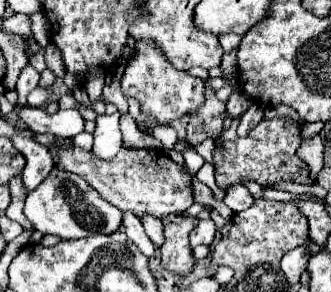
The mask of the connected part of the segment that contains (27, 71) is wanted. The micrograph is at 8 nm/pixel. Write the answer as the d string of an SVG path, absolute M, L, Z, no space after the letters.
M26 66L26 68L22 70L22 74L20 74L20 78L18 78L18 84L16 84L16 90L18 90L18 94L20 94L20 98L18 98L16 102L17 106L24 105L28 92L34 90L34 88L38 86L38 82L40 82L40 72L36 72L32 66Z

